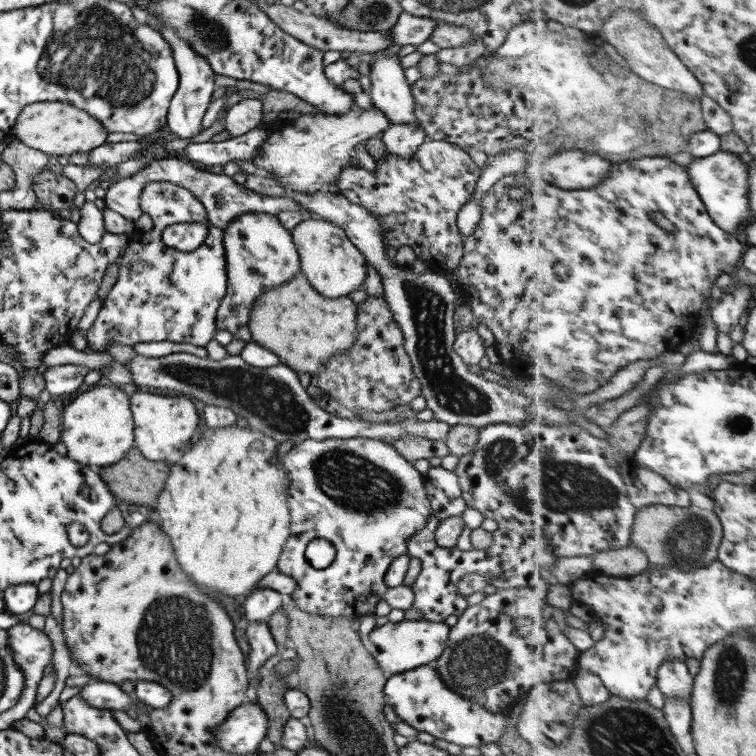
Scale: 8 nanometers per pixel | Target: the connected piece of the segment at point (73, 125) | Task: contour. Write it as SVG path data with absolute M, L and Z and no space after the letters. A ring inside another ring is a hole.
M32 102L21 108L9 130L21 143L48 156L66 156L88 152L105 144L108 132L89 113L66 102Z

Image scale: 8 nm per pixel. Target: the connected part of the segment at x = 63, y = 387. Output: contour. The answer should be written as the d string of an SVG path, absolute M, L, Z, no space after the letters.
M62 364L47 367L43 372L45 389L51 396L60 396L77 391L83 383L83 376L89 368L75 366L74 364Z

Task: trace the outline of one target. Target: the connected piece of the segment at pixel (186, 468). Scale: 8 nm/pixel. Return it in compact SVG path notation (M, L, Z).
M235 424L231 426L223 426L223 428L205 428L197 440L197 446L191 446L187 452L183 450L181 457L177 462L169 464L169 472L167 472L167 478L165 478L165 486L163 490L158 494L157 501L151 508L151 514L159 517L158 526L162 531L162 534L167 535L171 546L173 546L173 552L175 552L175 558L177 558L177 564L179 568L187 574L187 578L197 584L197 586L203 586L207 590L213 590L213 592L219 592L221 596L239 596L239 594L246 594L253 584L257 584L269 570L276 568L276 562L279 558L282 546L285 544L289 535L289 522L290 516L288 512L287 504L287 474L285 468L283 468L282 462L276 460L275 463L270 463L271 457L277 458L277 446L278 442L275 442L273 438L261 434L253 429L241 428Z

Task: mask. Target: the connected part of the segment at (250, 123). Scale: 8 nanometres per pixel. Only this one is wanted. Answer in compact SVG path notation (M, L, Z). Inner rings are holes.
M244 98L231 105L224 114L224 129L231 137L241 136L257 127L267 117L259 99Z

